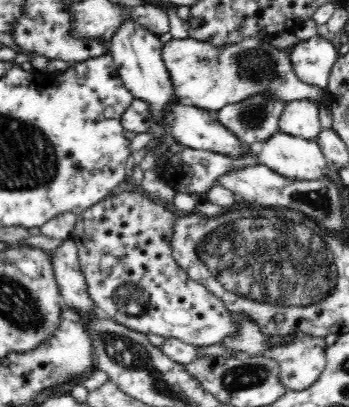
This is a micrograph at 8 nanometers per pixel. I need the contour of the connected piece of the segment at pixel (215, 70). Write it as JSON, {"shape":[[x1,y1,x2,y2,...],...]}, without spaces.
{"shape":[[190,37,172,39,163,45,163,59,172,76,176,99,213,114,258,93,269,93,286,104,302,99,320,104,325,99,324,89,298,79,290,64,291,53,276,49,266,38,250,37,228,47,215,47]]}

